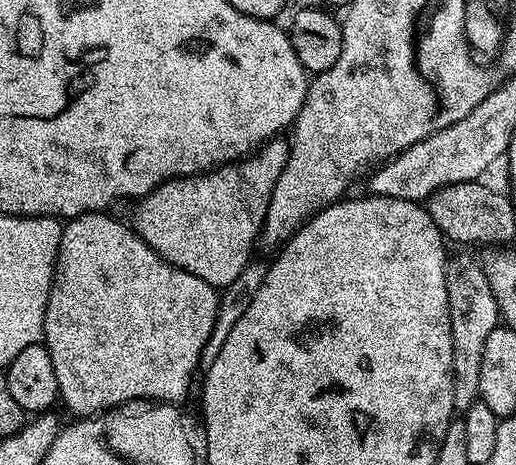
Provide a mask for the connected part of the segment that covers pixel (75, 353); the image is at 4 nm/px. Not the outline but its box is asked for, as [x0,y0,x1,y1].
[43,212,218,418]

